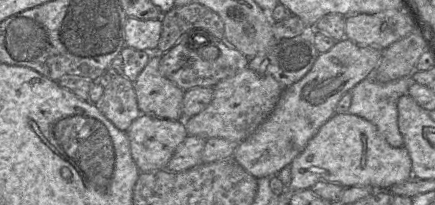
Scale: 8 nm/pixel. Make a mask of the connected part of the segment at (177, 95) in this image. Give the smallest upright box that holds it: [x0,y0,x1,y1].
[133,51,184,121]

